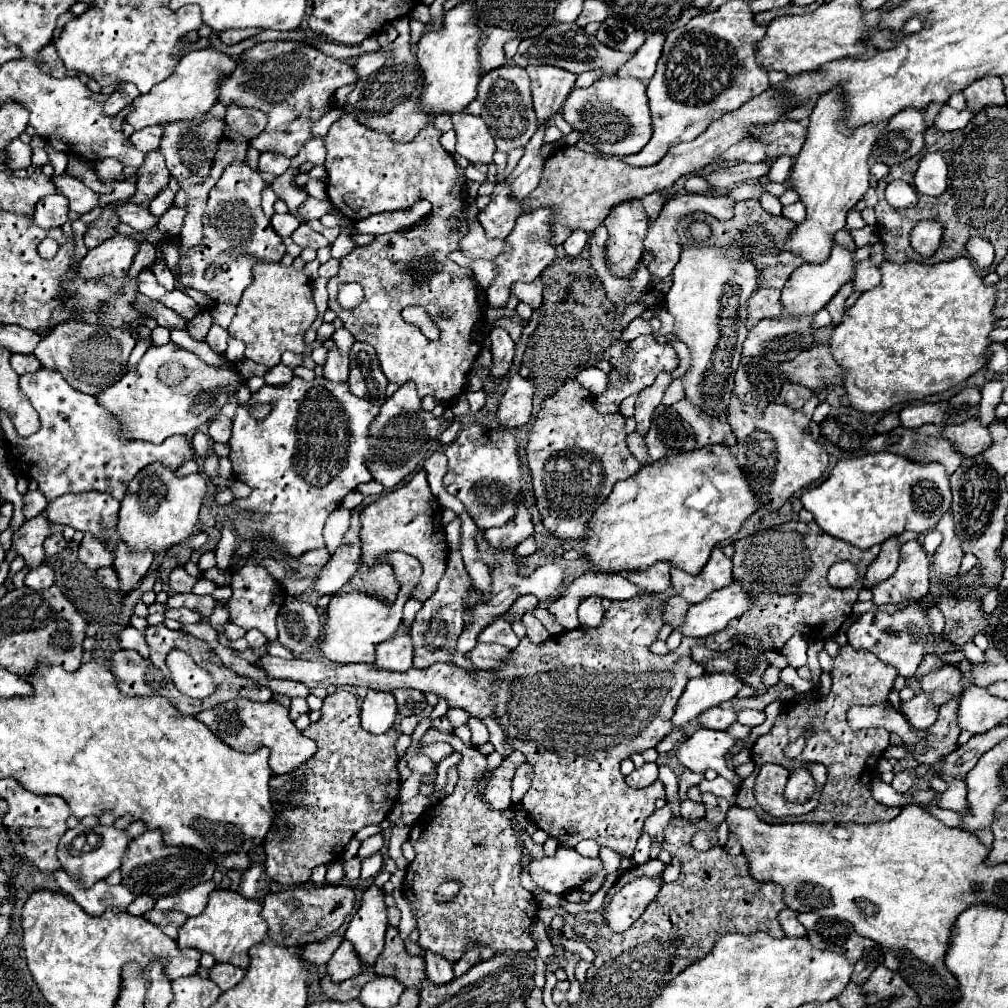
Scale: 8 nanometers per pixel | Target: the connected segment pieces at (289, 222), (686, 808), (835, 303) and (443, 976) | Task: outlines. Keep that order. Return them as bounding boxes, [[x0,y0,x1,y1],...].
[[271,214,299,238],[681,798,705,820],[827,282,853,326],[425,952,453,984]]

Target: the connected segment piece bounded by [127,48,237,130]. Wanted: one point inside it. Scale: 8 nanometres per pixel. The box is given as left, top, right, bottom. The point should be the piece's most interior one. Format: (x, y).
(191, 90)

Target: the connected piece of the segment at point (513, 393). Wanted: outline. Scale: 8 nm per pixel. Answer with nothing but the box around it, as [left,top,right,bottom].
[497,310,540,428]

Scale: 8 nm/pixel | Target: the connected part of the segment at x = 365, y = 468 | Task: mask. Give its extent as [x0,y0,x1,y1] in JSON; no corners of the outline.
[227,376,379,556]

